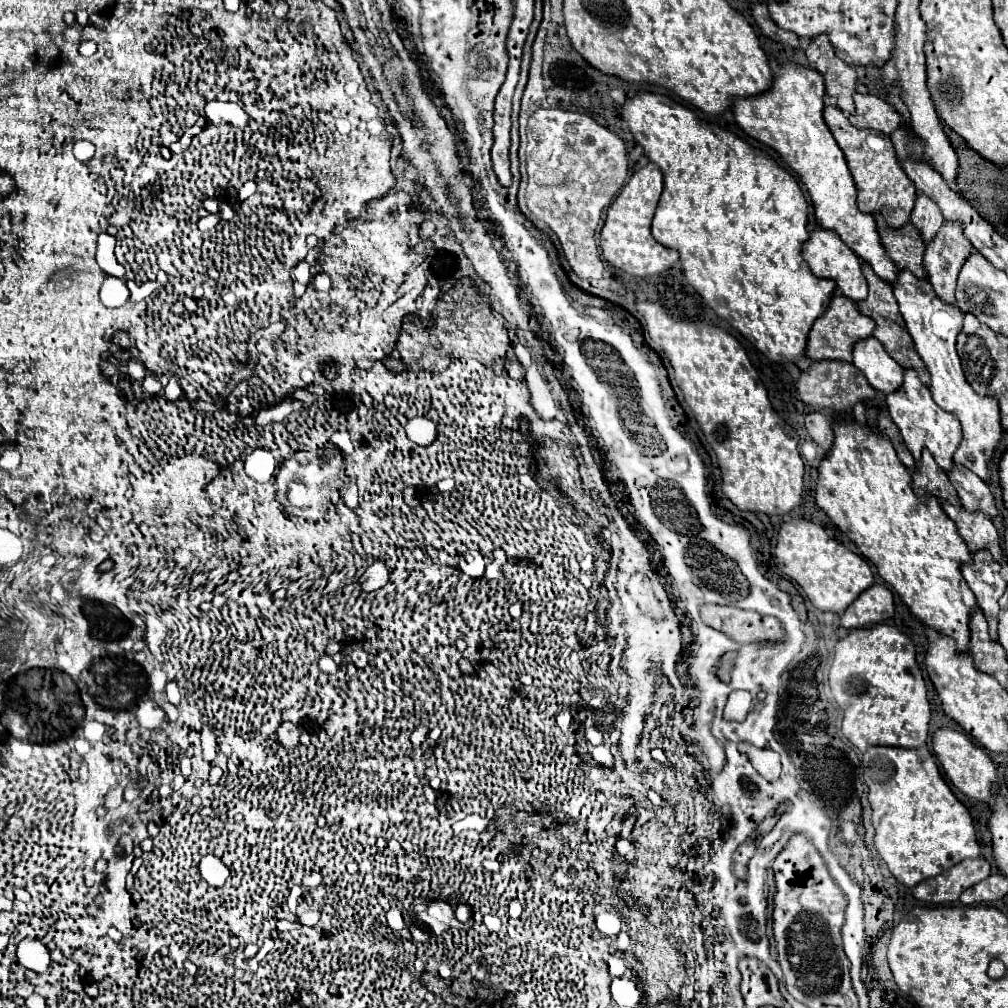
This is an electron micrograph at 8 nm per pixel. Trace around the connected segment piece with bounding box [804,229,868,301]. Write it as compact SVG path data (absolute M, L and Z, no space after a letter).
M816 229L810 235L810 239L804 243L804 259L808 261L812 273L816 273L822 279L832 279L848 299L852 299L852 301L864 301L866 299L868 283L866 283L864 275L862 275L860 259L834 231Z

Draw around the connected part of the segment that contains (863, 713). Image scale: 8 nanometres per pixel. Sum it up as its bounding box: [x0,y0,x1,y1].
[830,625,930,753]

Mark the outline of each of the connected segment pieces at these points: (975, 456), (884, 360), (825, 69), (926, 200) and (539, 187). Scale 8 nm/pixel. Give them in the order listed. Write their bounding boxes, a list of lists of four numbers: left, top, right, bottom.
[[894,271,1002,483],[854,337,904,395],[806,35,856,115],[910,193,944,243],[528,109,628,279]]

